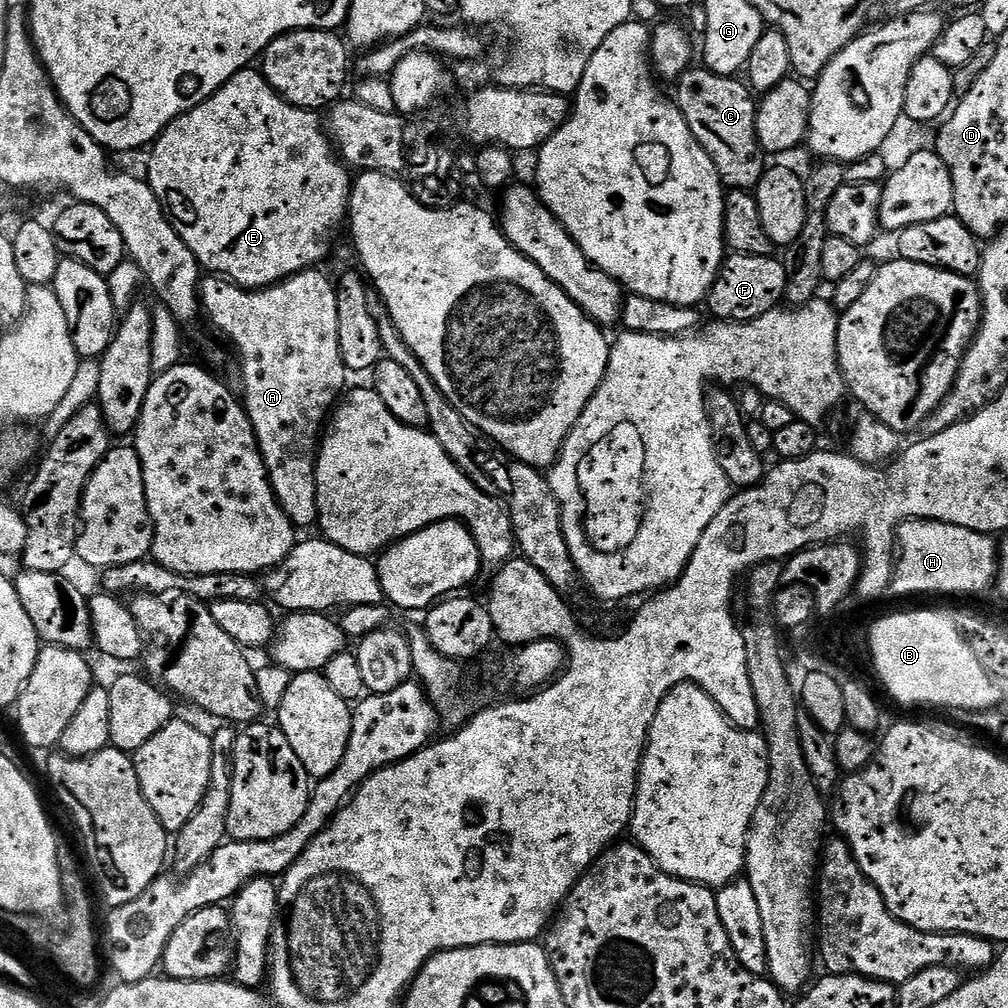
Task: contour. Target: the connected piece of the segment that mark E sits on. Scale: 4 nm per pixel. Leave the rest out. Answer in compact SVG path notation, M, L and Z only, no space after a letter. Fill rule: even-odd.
M249 66L243 68L230 82L226 82L206 102L202 102L194 110L182 114L173 124L168 125L164 132L151 145L152 157L148 160L148 173L146 179L154 190L154 194L160 199L160 204L168 213L175 224L182 242L190 246L190 250L198 258L201 269L212 274L219 274L227 278L233 284L239 284L241 288L266 288L287 280L289 276L296 276L300 272L307 272L320 266L320 263L328 256L332 248L332 239L340 227L345 227L350 216L352 202L353 173L348 164L342 162L334 147L334 140L326 131L325 121L319 120L315 111L299 108L290 102L286 102L268 85L263 71Z

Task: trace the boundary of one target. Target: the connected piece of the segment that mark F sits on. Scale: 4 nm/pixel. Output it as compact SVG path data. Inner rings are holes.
M737 252L729 255L716 279L712 293L708 295L706 308L713 312L720 322L753 320L770 310L781 307L788 285L788 268L776 261L775 255L751 256Z

